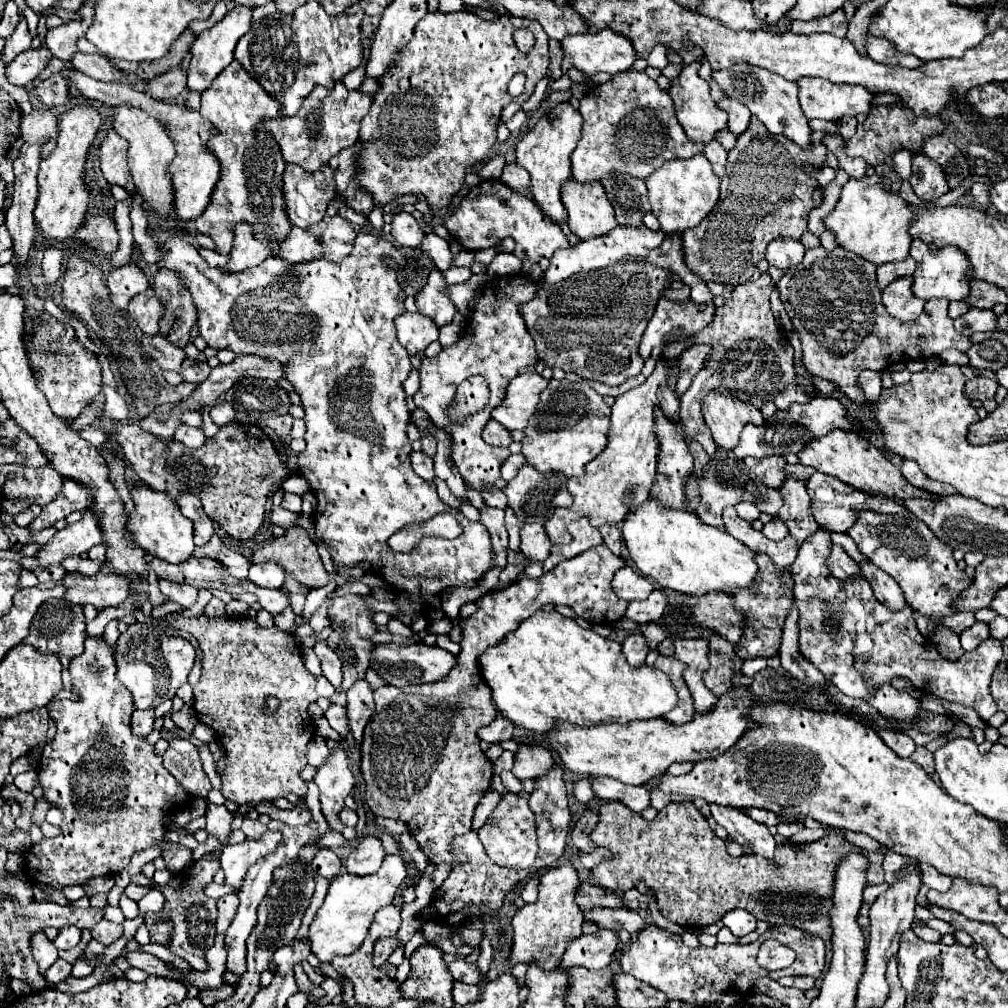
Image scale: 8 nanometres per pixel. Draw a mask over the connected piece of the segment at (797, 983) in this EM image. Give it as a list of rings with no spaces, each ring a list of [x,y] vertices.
[[[782,977],[778,983],[780,983],[780,985],[796,987],[796,989],[800,989],[800,991],[806,991],[806,989],[812,989],[812,987],[814,987],[814,979],[812,979],[812,977]]]

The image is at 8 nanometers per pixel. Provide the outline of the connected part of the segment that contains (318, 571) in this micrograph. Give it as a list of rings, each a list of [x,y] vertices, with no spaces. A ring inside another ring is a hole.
[[[292,527],[286,531],[286,535],[264,541],[254,551],[252,561],[254,563],[276,561],[288,573],[298,571],[298,579],[310,589],[324,587],[330,581],[330,573],[322,565],[316,543],[302,527]]]

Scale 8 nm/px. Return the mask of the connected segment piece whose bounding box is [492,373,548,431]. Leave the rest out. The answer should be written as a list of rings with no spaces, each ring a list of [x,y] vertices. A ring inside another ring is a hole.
[[[522,373],[512,379],[506,399],[492,411],[492,419],[502,423],[506,429],[524,431],[530,417],[534,417],[540,403],[540,393],[548,387],[548,381],[538,373]]]

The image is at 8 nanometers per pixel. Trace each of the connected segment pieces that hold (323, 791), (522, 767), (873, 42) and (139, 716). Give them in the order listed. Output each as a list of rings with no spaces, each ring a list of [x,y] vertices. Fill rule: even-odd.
[[[338,743],[328,755],[326,763],[318,767],[314,783],[320,789],[320,805],[326,821],[334,831],[342,831],[344,825],[338,819],[338,813],[344,807],[344,799],[352,793],[356,779],[348,767],[348,755]]]
[[[520,743],[518,751],[514,755],[514,769],[512,769],[512,773],[518,779],[534,779],[538,775],[544,775],[552,765],[554,765],[552,753],[546,747]]]
[[[866,33],[866,51],[868,57],[874,59],[876,63],[888,63],[888,65],[900,65],[908,69],[916,69],[922,65],[922,61],[914,55],[904,55],[896,49],[894,43],[890,43],[884,37],[874,37]]]
[[[144,709],[144,711],[134,711],[132,715],[132,727],[136,735],[150,735],[154,729],[154,709]]]

